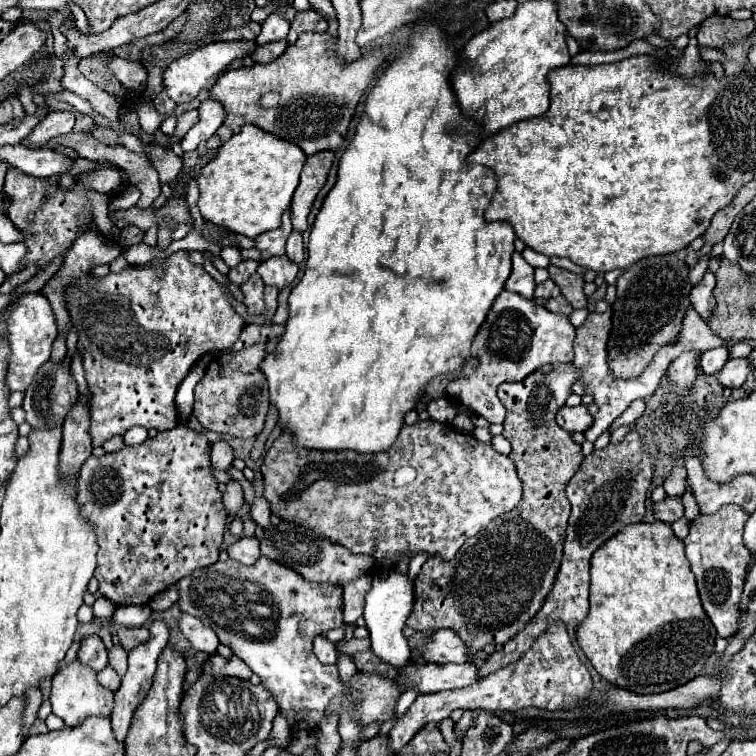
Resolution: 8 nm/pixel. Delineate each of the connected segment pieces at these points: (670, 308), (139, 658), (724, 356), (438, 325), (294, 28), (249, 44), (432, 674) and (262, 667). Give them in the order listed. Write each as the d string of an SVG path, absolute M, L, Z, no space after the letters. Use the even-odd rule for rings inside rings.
M677 254L651 256L639 260L617 280L617 300L613 304L613 330L609 338L609 366L617 378L639 376L651 362L659 346L673 342L681 330L681 320L689 302L689 268Z
M155 620L155 622L149 626L149 640L129 652L129 670L127 670L127 674L123 676L123 682L121 682L119 690L115 692L115 708L113 708L113 716L111 716L113 732L115 732L117 740L121 740L121 742L123 742L125 736L127 736L127 730L129 730L131 716L133 716L135 708L141 704L141 700L145 698L147 690L151 688L151 678L153 678L153 674L155 674L157 658L159 658L161 650L165 648L167 640L169 640L169 626L167 626L167 622L165 622L165 620Z
M721 346L721 348L715 348L715 350L703 352L699 364L701 364L701 370L705 374L715 374L715 372L719 372L725 366L727 360L729 360L729 348Z
M419 22L419 24L413 28L413 34L411 34L411 38L409 38L409 44L407 44L407 46L403 48L403 52L383 70L381 78L377 80L377 84L375 84L373 90L369 92L369 96L367 96L367 100L365 100L365 112L363 112L359 124L355 126L355 134L351 136L347 148L345 148L345 152L343 152L343 156L341 156L341 160L339 160L337 182L335 182L335 186L331 188L331 192L325 196L323 206L321 206L321 210L319 210L319 214L317 214L317 218L315 218L315 222L313 222L313 232L311 232L311 236L309 236L309 248L307 248L307 250L309 250L309 258L307 258L307 262L305 262L303 278L301 278L301 282L299 282L299 284L291 290L291 294L289 294L289 320L287 320L287 326L285 326L285 334L281 336L277 348L275 348L271 354L267 354L267 358L261 362L261 370L265 372L267 382L269 382L269 400L279 408L279 422L281 422L281 426L293 432L293 438L295 438L295 442L297 442L299 446L315 448L315 450L345 450L345 448L349 448L349 450L357 450L357 452L381 452L381 450L387 450L387 448L395 442L395 438L397 438L397 434L399 434L399 430L401 430L403 416L405 416L411 408L415 408L415 402L417 402L419 394L423 394L427 382L429 382L433 376L437 376L437 374L451 374L451 376L459 374L459 370L463 368L463 362L471 356L469 348L471 348L471 342L473 342L473 336L475 336L477 328L479 328L481 322L485 320L487 310L491 308L493 300L499 296L499 292L501 292L503 286L505 286L505 280L507 280L509 274L511 274L511 254L515 252L515 246L513 246L513 240L515 240L513 226L511 226L509 222L487 222L487 220L483 218L483 212L485 212L485 208L489 206L491 196L493 196L493 192L495 192L497 176L495 176L495 174L491 172L491 168L487 168L487 166L477 166L477 164L469 164L469 162L467 162L467 156L471 154L471 150L475 150L477 142L483 138L483 128L481 128L481 124L473 122L473 118L463 116L463 112L459 110L455 92L453 92L453 88L451 88L451 80L449 80L451 74L453 74L453 68L457 66L457 62L459 62L459 54L451 48L451 44L447 42L447 36L445 36L445 32L443 32L443 28L441 28L439 24L435 24L435 22Z
M307 10L307 12L299 12L295 16L295 20L291 22L291 30L287 36L287 42L293 44L297 40L299 34L303 32L325 32L327 30L327 20L323 18L323 14L319 14L317 10Z
M239 40L239 42L211 42L203 48L197 48L177 60L173 60L169 64L169 68L163 74L163 86L167 90L167 96L175 102L175 104L185 104L191 102L201 88L205 88L205 84L209 84L211 80L215 80L219 74L223 74L233 60L245 58L245 56L253 56L257 48L255 40Z
M431 662L431 664L421 666L421 668L407 664L405 668L401 668L401 674L407 676L407 686L419 690L421 694L465 688L467 684L475 684L481 680L479 670L473 662L443 664L443 666Z
M259 558L253 566L241 566L235 560L215 562L211 566L195 570L191 576L181 578L179 582L179 604L181 610L199 618L205 626L211 626L219 636L221 644L229 646L235 656L239 656L251 670L261 678L261 686L265 686L277 706L279 712L285 714L289 730L297 734L299 730L315 730L323 716L331 712L343 712L355 700L361 700L361 720L363 720L363 704L369 702L369 724L373 720L389 720L395 714L395 704L399 698L397 684L377 676L365 676L357 672L349 686L345 688L339 680L337 666L325 666L313 654L313 640L315 636L329 632L334 628L343 626L343 588L335 584L317 584L305 580L301 574L273 564L273 560Z

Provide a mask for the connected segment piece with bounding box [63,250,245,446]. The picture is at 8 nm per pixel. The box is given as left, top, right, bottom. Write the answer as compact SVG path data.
M179 250L175 254L171 254L169 258L165 258L163 262L163 270L159 272L157 276L157 268L153 264L143 264L143 266L127 266L123 268L119 274L113 274L109 272L107 276L93 276L93 274L85 274L77 280L73 280L69 286L63 288L63 294L65 294L65 302L67 302L67 312L71 316L71 322L77 330L77 336L79 336L79 352L81 352L81 358L83 358L83 368L85 368L85 378L87 378L87 384L89 384L89 390L91 390L91 438L93 438L93 446L101 446L107 438L115 436L115 434L125 434L131 426L143 426L147 430L155 428L155 430L171 430L177 426L179 418L177 418L177 410L175 410L175 390L177 386L181 384L181 380L189 374L191 366L207 352L213 352L213 350L225 350L225 348L231 348L237 340L239 340L239 334L243 330L243 324L245 320L233 310L233 306L225 300L223 292L221 292L221 284L217 280L213 280L205 270L203 266L197 266L189 260L189 252L185 250Z

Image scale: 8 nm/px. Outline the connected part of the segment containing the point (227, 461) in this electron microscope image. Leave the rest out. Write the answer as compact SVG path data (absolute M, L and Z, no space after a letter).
M217 440L211 444L211 464L217 470L227 470L233 462L233 450L225 440Z

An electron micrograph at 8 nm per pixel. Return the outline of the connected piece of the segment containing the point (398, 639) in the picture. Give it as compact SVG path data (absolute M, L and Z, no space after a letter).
M389 570L389 572L373 576L373 586L365 596L363 618L371 636L371 646L373 646L375 656L395 668L401 668L401 664L407 664L411 658L411 650L401 632L407 616L411 614L411 608L413 608L413 582L409 582L407 574Z

